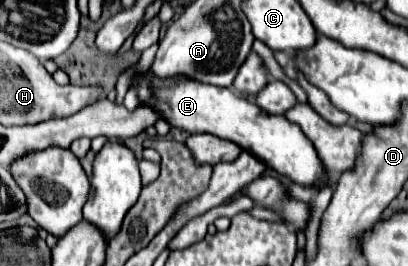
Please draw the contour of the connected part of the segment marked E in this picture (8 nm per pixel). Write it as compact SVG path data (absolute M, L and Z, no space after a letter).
M150 69L136 75L130 87L136 87L136 91L140 91L140 99L144 99L144 105L158 109L158 115L172 127L188 133L212 133L220 139L234 141L244 151L264 161L278 175L286 175L294 183L316 183L324 187L328 181L322 161L298 125L284 119L284 115L264 113L260 107L256 107L256 103L236 95L230 87L192 83L192 79L180 79L180 75L176 75L176 79L156 79Z

